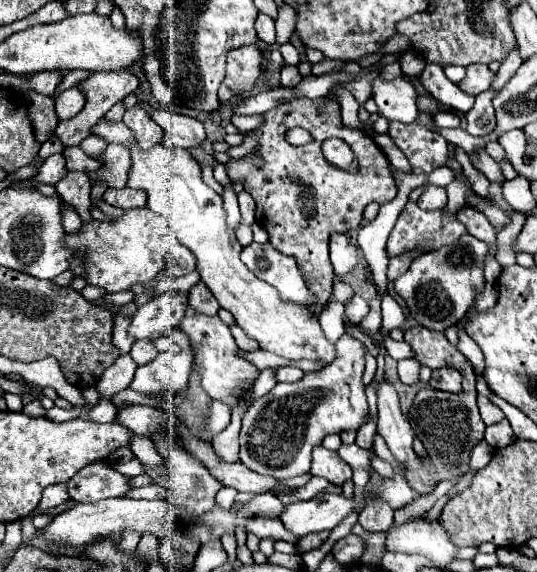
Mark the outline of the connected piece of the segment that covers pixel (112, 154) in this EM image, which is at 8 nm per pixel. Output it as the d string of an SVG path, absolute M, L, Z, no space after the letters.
M112 143L108 145L106 153L104 153L104 163L102 169L96 175L90 175L90 181L108 181L110 187L124 187L126 185L126 177L128 177L128 169L132 167L132 159L130 159L130 151L124 145Z

